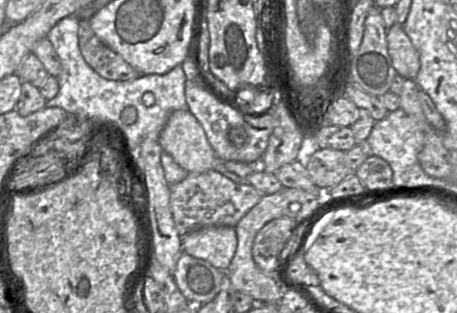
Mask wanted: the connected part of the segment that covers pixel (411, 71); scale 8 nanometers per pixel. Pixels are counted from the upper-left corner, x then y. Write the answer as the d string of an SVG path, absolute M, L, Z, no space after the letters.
M395 23L387 29L387 44L396 72L405 79L415 79L420 69L420 55L403 25Z

